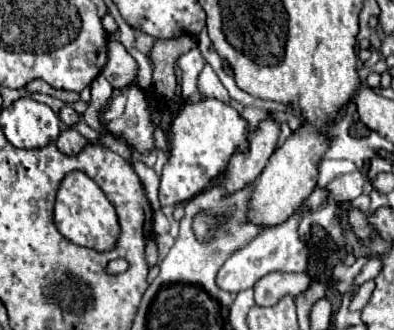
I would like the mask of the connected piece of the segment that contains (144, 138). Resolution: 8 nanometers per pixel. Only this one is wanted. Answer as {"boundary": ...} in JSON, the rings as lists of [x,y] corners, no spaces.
{"boundary":[[[139,87],[123,89],[121,93],[125,93],[127,97],[125,113],[119,119],[105,123],[105,127],[109,133],[123,137],[125,143],[135,151],[147,153],[153,147],[153,129],[155,129],[147,111],[147,93],[143,93]]]}

